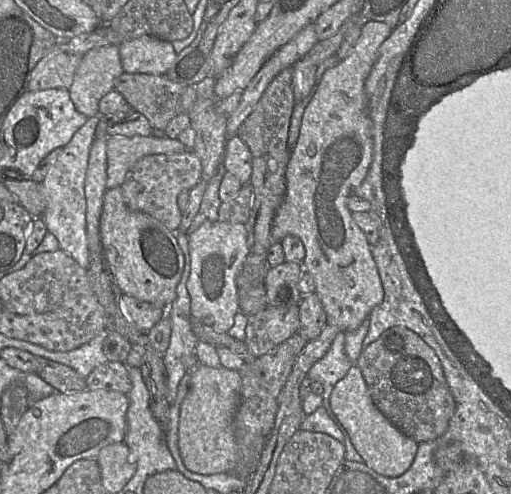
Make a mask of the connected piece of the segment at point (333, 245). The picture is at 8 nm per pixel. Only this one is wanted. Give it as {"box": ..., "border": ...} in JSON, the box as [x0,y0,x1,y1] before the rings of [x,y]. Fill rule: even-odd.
{"box":[270,22,392,332],"border":[[[367,22],[361,28],[360,36],[349,54],[326,69],[316,84],[301,118],[296,145],[290,150],[286,169],[286,194],[270,230],[272,242],[281,242],[287,235],[300,238],[306,251],[303,268],[314,279],[315,292],[326,312],[327,324],[336,326],[343,332],[356,330],[384,299],[384,288],[371,245],[355,223],[353,212],[349,210],[347,203],[366,177],[372,162],[373,138],[364,85],[377,59],[379,47],[392,30],[383,22]]]}

